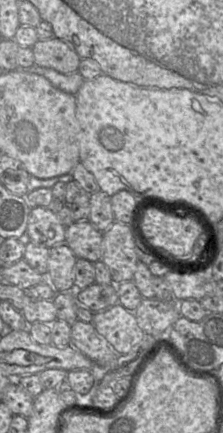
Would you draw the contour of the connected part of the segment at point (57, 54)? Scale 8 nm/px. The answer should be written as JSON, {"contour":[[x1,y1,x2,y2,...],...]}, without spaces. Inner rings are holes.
{"contour":[[57,37,39,39,32,50,36,65,49,67,60,73,77,72,82,59,66,42]]}

